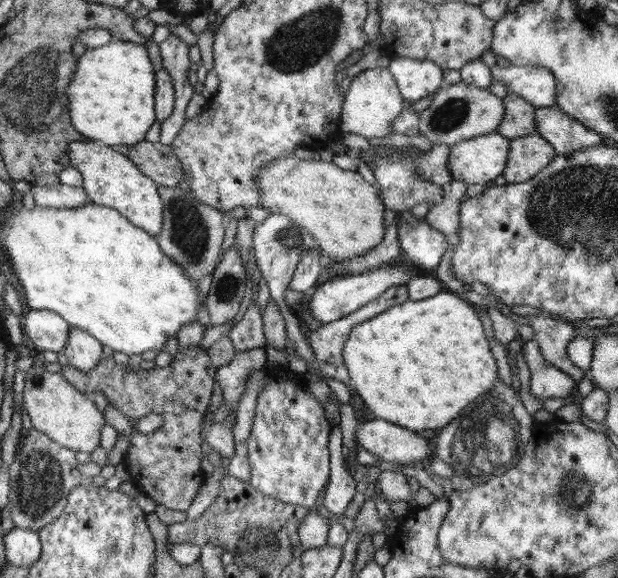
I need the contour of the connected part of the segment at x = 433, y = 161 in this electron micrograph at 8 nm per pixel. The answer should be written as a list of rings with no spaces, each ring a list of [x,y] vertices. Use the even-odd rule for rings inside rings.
[[[445,143],[433,145],[429,152],[415,160],[420,176],[438,185],[450,183],[454,177],[449,167],[449,154],[451,145]]]

